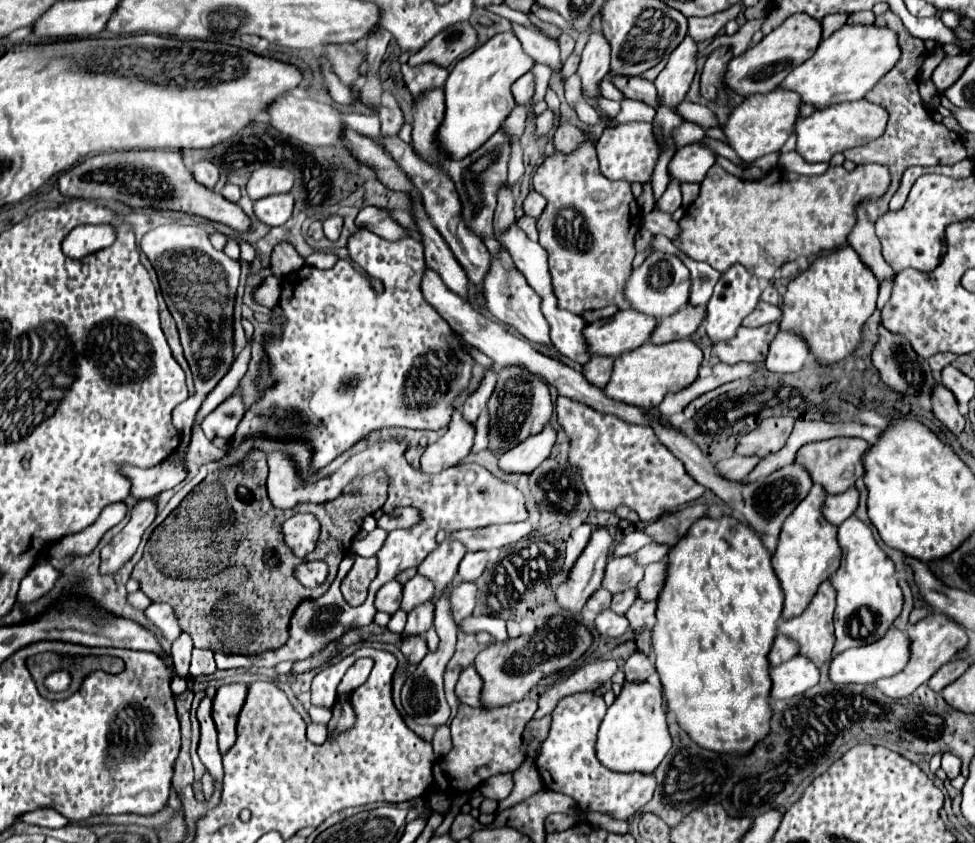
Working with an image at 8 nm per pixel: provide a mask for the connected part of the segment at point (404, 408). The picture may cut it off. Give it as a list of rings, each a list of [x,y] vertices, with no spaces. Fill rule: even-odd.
[[[358,229],[350,235],[346,247],[350,263],[362,269],[370,279],[380,279],[384,293],[376,297],[368,291],[366,297],[348,297],[348,285],[344,287],[344,261],[338,261],[328,271],[306,265],[282,279],[278,307],[286,321],[280,337],[264,337],[272,385],[244,413],[244,419],[230,439],[228,451],[238,449],[244,439],[262,433],[282,441],[302,439],[312,443],[312,467],[322,469],[372,431],[384,427],[440,431],[448,427],[454,401],[468,389],[476,361],[470,355],[470,345],[462,345],[460,337],[448,327],[448,321],[444,321],[420,291],[424,271],[428,269],[422,243],[410,237],[386,241],[368,229]]]

